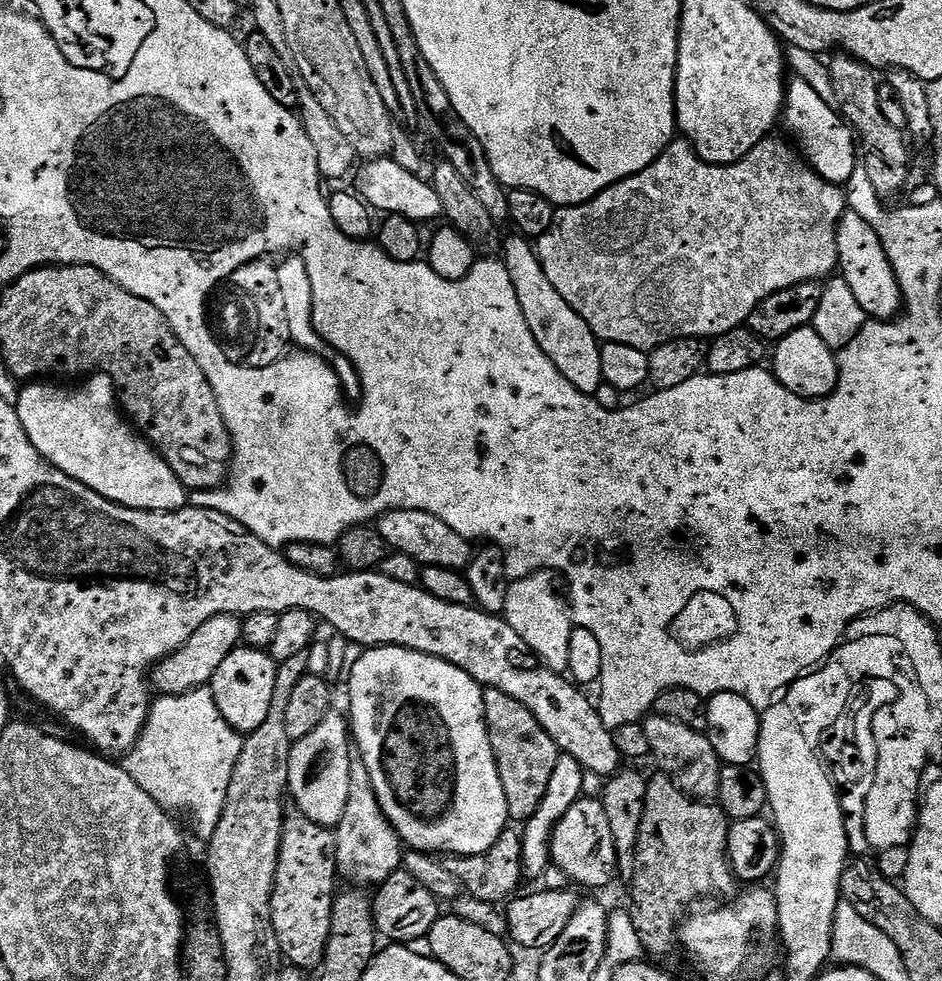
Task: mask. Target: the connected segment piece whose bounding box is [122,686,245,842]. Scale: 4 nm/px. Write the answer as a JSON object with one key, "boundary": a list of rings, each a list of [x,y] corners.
{"boundary":[[[211,687],[196,688],[192,692],[180,696],[165,696],[151,701],[148,709],[148,720],[144,723],[138,742],[123,757],[122,767],[158,802],[158,806],[169,814],[181,812],[192,823],[192,828],[204,842],[211,840],[218,826],[218,818],[222,818],[222,806],[226,806],[226,790],[230,790],[230,778],[234,774],[234,766],[238,762],[238,754],[242,754],[245,737],[234,731],[222,718],[218,706],[212,697]]]}

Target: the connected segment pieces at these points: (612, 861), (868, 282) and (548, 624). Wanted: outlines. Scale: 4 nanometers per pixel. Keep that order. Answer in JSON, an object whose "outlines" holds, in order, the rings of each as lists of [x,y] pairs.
{"outlines":[[[[581,798],[576,801],[570,810],[556,824],[552,830],[552,858],[551,863],[561,868],[573,885],[581,884],[584,888],[604,888],[618,873],[616,863],[616,847],[614,846],[614,834],[610,834],[610,822],[606,819],[606,810],[599,799],[587,800]]],[[[846,210],[841,218],[835,234],[836,258],[840,276],[848,282],[860,308],[869,319],[895,319],[901,311],[903,296],[897,282],[889,258],[881,246],[877,232],[858,210]]],[[[531,572],[520,580],[511,581],[508,585],[502,619],[511,626],[514,634],[518,634],[518,638],[522,638],[529,652],[549,672],[567,673],[570,636],[574,621],[565,585],[557,573]]]]}

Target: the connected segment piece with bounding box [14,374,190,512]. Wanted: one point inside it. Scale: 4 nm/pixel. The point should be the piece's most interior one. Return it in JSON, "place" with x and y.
{"place":[82,431]}

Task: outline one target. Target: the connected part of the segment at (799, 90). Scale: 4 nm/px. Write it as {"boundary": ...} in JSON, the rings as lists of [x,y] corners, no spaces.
{"boundary":[[[792,78],[787,81],[782,124],[783,127],[788,127],[801,157],[807,160],[808,165],[823,180],[844,186],[855,172],[857,175],[858,141],[852,129],[848,127],[839,111],[825,97],[814,94],[814,90],[810,90],[810,86],[806,86],[804,80]]]}

